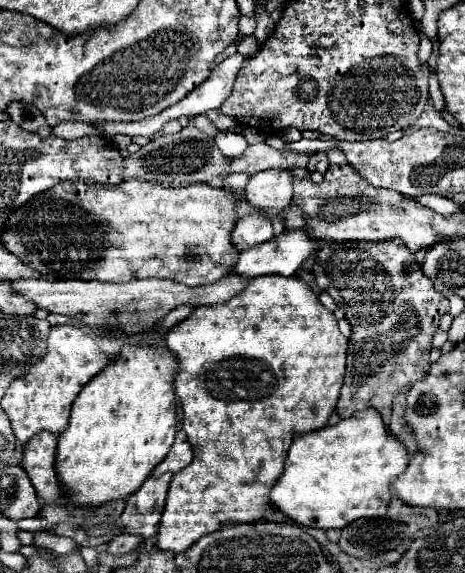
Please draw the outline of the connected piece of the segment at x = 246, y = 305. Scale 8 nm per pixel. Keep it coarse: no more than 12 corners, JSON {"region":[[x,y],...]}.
{"region":[[302,278],[166,332],[190,466],[156,548],[258,522],[348,340]]}

